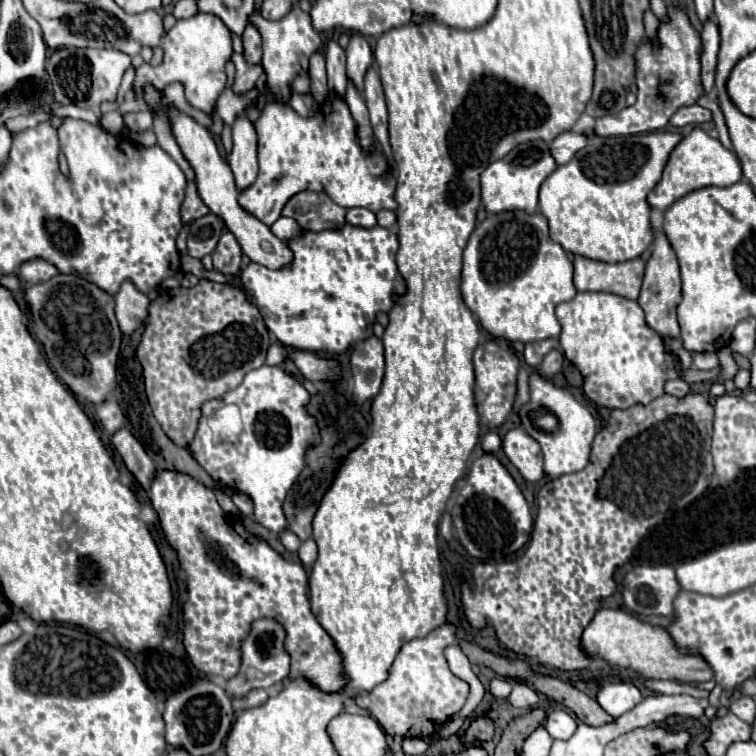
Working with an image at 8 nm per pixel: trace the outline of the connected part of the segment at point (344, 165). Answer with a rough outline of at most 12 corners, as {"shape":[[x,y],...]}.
{"shape":[[339,96],[313,118],[267,102],[239,206],[267,226],[303,190],[397,210],[381,150]]}

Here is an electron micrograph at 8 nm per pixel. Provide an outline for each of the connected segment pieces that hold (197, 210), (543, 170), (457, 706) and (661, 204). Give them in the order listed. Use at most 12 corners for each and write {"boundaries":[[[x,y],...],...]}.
{"boundaries":[[[187,182],[181,204],[183,222],[205,216],[209,208],[201,200],[195,182]],[[543,140],[519,144],[481,174],[487,212],[537,210],[557,168]],[[453,626],[405,642],[353,700],[385,734],[429,738],[469,686],[443,658]],[[693,128],[671,150],[651,208],[667,210],[705,186],[741,180],[717,138]]]}

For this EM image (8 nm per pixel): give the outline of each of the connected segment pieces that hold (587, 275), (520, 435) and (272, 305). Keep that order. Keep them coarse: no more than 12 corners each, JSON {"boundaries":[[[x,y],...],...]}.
{"boundaries":[[[575,256],[577,292],[637,300],[645,262],[607,264]],[[523,428],[503,438],[503,450],[529,482],[543,478],[543,454]],[[381,226],[303,232],[241,282],[287,346],[343,354],[405,292]]]}

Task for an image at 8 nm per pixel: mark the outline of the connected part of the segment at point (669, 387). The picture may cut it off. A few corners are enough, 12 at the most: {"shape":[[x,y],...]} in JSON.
{"shape":[[681,378],[665,384],[665,392],[677,398],[689,394],[689,384]]}

